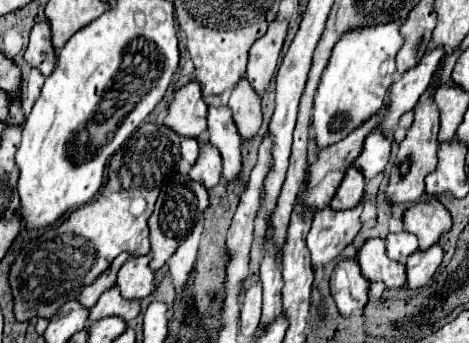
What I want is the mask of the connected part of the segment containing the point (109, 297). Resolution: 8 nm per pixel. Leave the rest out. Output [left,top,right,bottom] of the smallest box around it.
[88,287,140,323]

